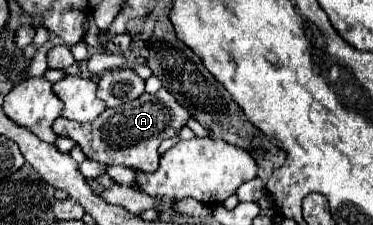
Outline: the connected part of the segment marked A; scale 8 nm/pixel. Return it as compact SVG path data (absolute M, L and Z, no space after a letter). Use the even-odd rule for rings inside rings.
M159 89L155 95L149 95L149 93L143 93L141 97L133 99L133 101L127 101L125 105L119 105L115 109L105 109L93 123L77 123L77 121L69 121L69 119L63 119L63 117L57 117L53 121L53 131L61 137L69 137L73 139L85 153L87 159L93 159L101 165L125 165L125 167L131 167L131 169L137 169L137 171L155 171L157 169L157 159L159 159L159 145L161 141L169 139L169 137L175 137L181 127L185 127L185 123L189 121L191 113L179 105L175 101L175 97L167 91L167 89Z

